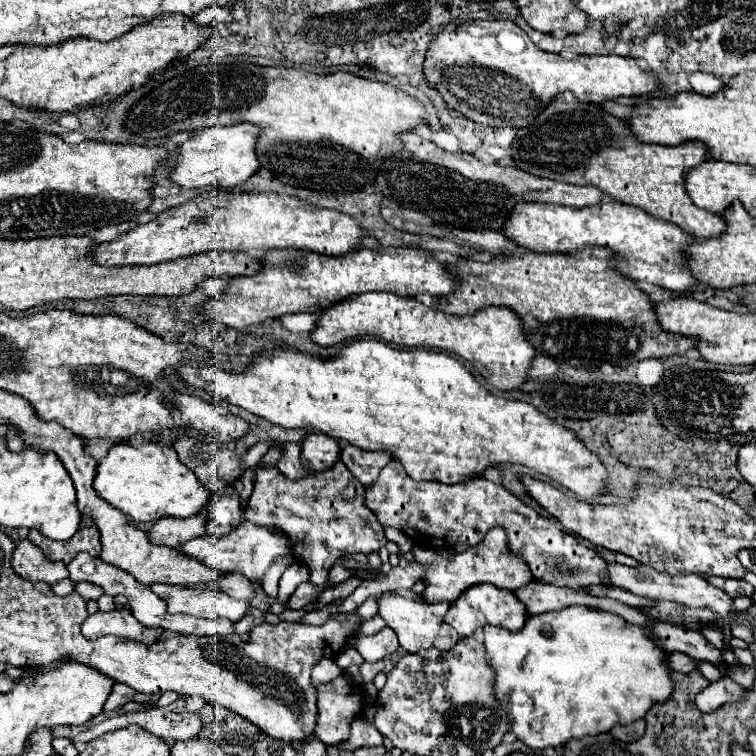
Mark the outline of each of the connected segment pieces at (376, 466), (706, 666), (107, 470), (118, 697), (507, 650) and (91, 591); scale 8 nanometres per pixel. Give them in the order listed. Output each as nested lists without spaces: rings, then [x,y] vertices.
[[[346,444],[342,450],[342,462],[352,472],[352,476],[360,480],[360,484],[364,486],[370,486],[372,482],[376,482],[380,470],[390,460],[392,460],[390,452],[370,452],[352,444]]]
[[[694,660],[694,662],[696,662],[696,668],[698,668],[710,682],[714,682],[714,680],[718,680],[718,678],[722,676],[714,664],[710,664],[710,662],[700,662],[700,660]]]
[[[118,442],[110,448],[108,456],[98,460],[94,490],[108,504],[118,508],[132,520],[138,522],[156,522],[164,516],[188,518],[200,512],[208,504],[208,492],[202,482],[178,462],[172,446],[160,442]]]
[[[116,682],[116,684],[112,686],[112,694],[108,696],[108,700],[106,700],[106,704],[104,704],[104,712],[122,708],[126,702],[132,700],[132,696],[134,696],[134,690],[132,690],[130,686]]]
[[[568,606],[568,608],[558,610],[558,612],[546,612],[546,614],[530,616],[526,620],[524,628],[518,630],[518,632],[510,632],[510,630],[504,630],[500,626],[486,624],[484,626],[484,646],[486,646],[488,668],[494,674],[494,694],[504,704],[504,708],[508,712],[508,718],[510,718],[508,730],[520,742],[524,742],[532,750],[542,750],[542,748],[548,748],[548,746],[556,748],[556,746],[562,746],[570,738],[582,738],[582,736],[588,736],[588,734],[608,732],[614,724],[630,724],[630,722],[634,722],[638,718],[644,718],[652,704],[668,700],[668,696],[672,694],[670,668],[666,664],[666,654],[662,652],[662,648],[654,644],[652,636],[642,626],[628,624],[624,618],[620,618],[620,616],[612,614],[612,612],[604,612],[604,610],[596,610],[596,608],[586,608],[586,606]]]
[[[78,582],[76,584],[76,590],[78,590],[78,594],[84,598],[84,600],[98,600],[104,592],[102,592],[102,588],[98,588],[96,584],[90,584],[90,582]]]

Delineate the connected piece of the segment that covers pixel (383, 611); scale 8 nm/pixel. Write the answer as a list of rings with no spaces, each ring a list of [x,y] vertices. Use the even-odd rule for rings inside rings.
[[[386,592],[378,598],[378,616],[384,618],[386,626],[390,626],[398,640],[400,640],[400,646],[406,650],[406,652],[418,652],[418,650],[424,650],[424,648],[438,648],[438,650],[448,650],[452,648],[456,642],[458,642],[458,634],[446,626],[444,622],[444,614],[446,614],[446,608],[448,604],[424,604],[424,602],[414,602],[414,600],[408,600],[408,598],[402,598],[394,592]]]

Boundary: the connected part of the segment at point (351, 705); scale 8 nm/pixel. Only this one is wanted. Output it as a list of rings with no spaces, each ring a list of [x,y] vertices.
[[[342,676],[328,684],[320,684],[318,692],[318,716],[314,736],[326,746],[336,746],[348,740],[348,728],[352,720],[362,712],[362,696],[358,688],[350,688]]]

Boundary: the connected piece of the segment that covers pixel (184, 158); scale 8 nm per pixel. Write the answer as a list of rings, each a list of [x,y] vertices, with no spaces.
[[[250,122],[234,126],[212,126],[198,130],[192,138],[180,144],[180,160],[172,172],[172,180],[182,188],[204,188],[204,186],[224,186],[234,188],[244,184],[260,168],[256,142],[262,128]]]

